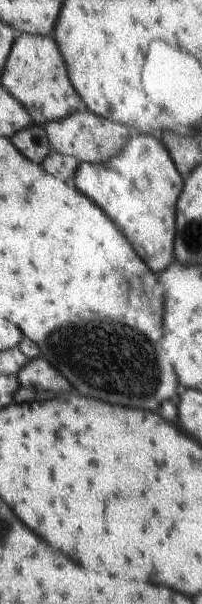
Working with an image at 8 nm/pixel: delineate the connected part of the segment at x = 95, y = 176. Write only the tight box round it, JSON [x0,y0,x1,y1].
[73,134,184,274]

